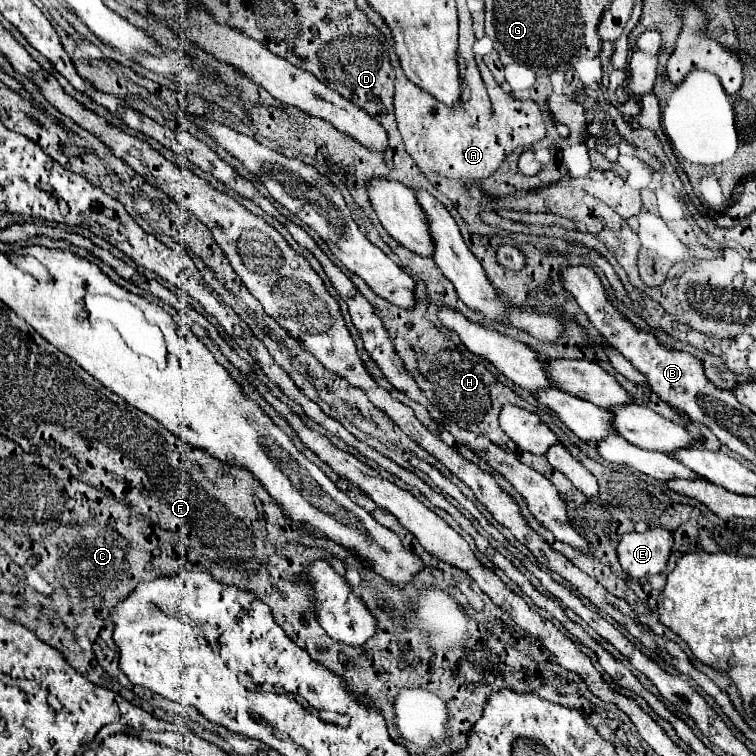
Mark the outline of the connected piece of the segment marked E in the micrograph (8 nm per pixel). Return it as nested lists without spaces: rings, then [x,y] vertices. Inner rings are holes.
[[[648,528],[644,534],[628,532],[618,544],[618,558],[628,578],[646,582],[648,576],[662,574],[672,554],[672,532]]]

